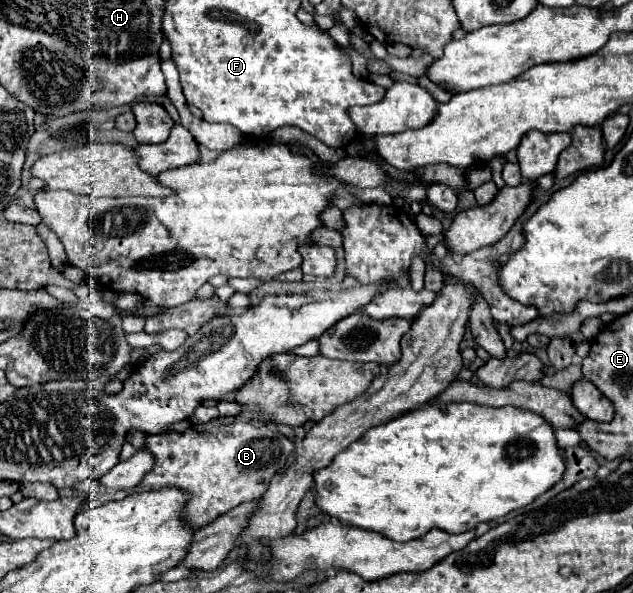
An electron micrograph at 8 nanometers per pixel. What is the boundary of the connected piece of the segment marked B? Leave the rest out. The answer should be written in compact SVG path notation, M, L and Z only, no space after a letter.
M243 412L239 416L219 416L209 424L189 426L179 434L171 430L165 434L147 436L141 450L153 456L155 466L143 476L135 490L125 490L125 494L167 486L185 490L191 494L191 498L187 500L183 514L193 528L201 528L209 524L213 516L221 516L221 512L227 512L229 508L259 498L269 486L273 474L285 466L293 444L271 424L261 428L251 426L249 416L253 416L253 412Z

